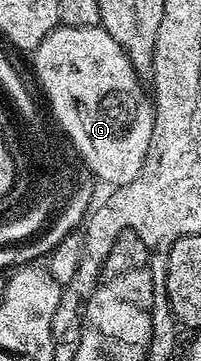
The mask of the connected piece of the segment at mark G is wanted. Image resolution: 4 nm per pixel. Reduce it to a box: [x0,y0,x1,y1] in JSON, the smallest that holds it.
[32,25,153,188]

